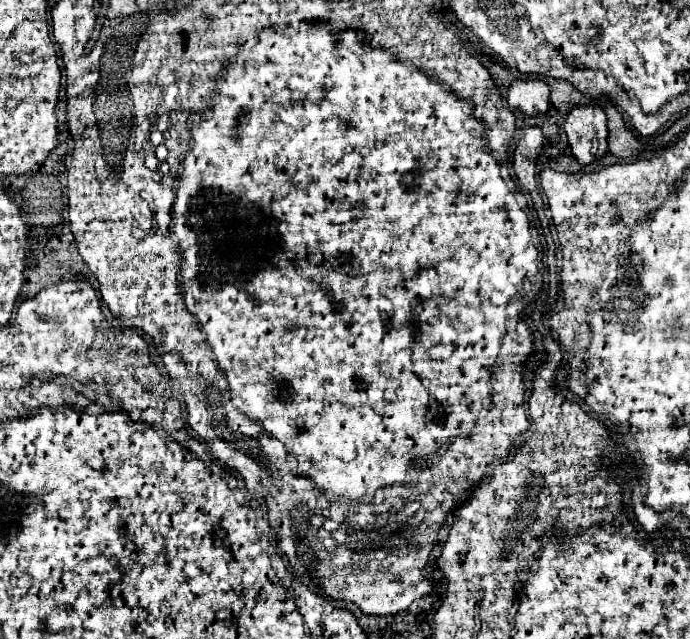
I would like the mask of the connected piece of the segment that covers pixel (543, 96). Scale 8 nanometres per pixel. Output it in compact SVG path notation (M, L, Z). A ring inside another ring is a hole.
M537 79L517 81L509 87L507 103L529 117L541 115L549 109L549 85Z

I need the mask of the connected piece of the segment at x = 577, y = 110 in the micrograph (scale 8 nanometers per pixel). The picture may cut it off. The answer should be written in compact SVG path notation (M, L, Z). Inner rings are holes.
M597 105L573 107L565 121L571 151L581 165L589 165L593 159L609 153L607 147L607 117Z

